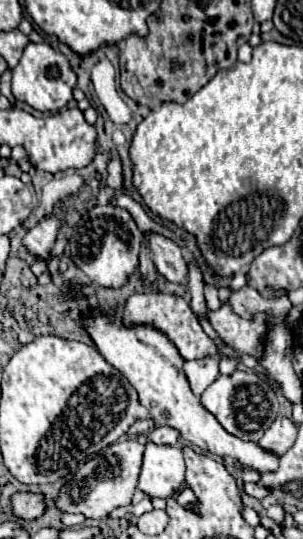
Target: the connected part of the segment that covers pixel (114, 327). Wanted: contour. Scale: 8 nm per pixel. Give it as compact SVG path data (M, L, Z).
M82 318L82 324L86 326L94 346L104 356L108 364L112 364L116 370L120 370L122 376L128 378L128 382L136 388L140 396L140 404L146 406L156 422L156 426L170 426L180 432L180 436L194 446L208 450L222 458L232 458L240 462L242 466L266 474L278 470L278 456L270 450L260 448L256 442L244 442L232 434L228 434L220 422L200 404L200 400L190 390L190 384L182 372L182 356L178 354L176 346L158 330L148 326L122 326L120 318Z

